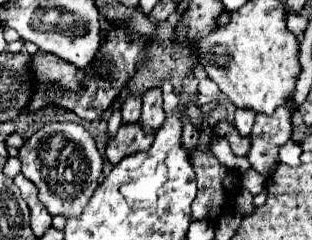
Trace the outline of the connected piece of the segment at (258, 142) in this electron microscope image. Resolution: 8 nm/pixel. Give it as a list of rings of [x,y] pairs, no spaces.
[[[290,101],[288,107],[278,107],[274,115],[256,115],[250,135],[250,153],[246,157],[250,167],[264,177],[272,175],[278,165],[278,149],[290,139],[292,113]]]

